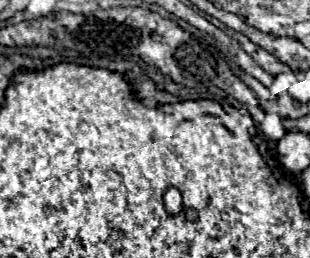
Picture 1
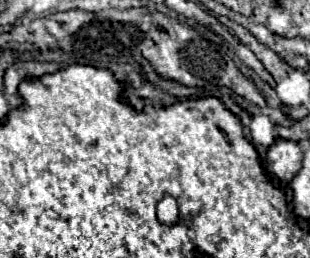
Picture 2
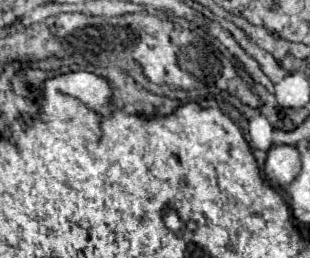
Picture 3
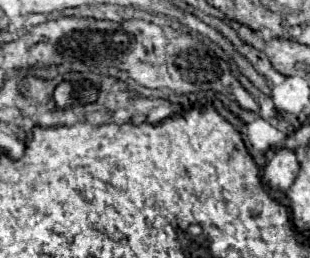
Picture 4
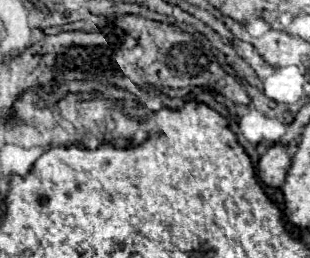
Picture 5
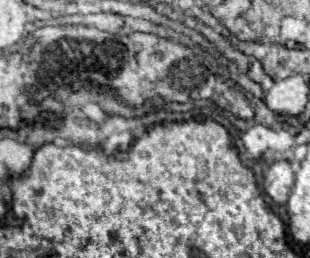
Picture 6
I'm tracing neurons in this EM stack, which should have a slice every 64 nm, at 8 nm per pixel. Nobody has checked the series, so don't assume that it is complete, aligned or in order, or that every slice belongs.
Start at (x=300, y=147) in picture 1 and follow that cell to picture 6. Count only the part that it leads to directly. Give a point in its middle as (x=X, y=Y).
(x=279, y=181)

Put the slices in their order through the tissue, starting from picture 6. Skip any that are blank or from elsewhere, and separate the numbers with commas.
6, 5, 4, 3, 2, 1

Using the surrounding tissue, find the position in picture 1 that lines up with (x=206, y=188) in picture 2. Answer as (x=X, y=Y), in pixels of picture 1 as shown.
(x=215, y=184)

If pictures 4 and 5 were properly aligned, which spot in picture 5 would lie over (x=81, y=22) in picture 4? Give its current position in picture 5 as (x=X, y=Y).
(x=87, y=32)

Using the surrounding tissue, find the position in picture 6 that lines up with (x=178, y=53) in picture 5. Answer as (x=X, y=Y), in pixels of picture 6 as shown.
(x=184, y=63)

